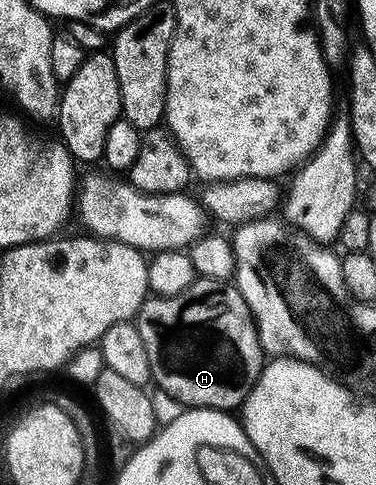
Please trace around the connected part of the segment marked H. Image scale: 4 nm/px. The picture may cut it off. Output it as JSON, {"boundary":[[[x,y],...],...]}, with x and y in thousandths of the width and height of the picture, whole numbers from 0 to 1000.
{"boundary":[[[524,571],[484,604],[404,608],[367,637],[356,664],[378,693],[378,711],[388,711],[404,790],[423,804],[452,810],[492,841],[556,839],[609,852],[646,841],[649,825],[702,761],[707,734],[654,621],[614,581]]]}

